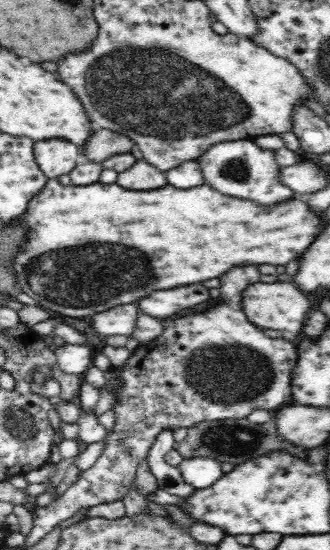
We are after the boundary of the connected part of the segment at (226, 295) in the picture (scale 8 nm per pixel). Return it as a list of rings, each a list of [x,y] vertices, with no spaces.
[[[242,265],[236,267],[228,273],[224,273],[220,279],[220,297],[222,301],[226,301],[228,305],[240,305],[242,301],[242,291],[260,281],[260,271],[256,265]]]

